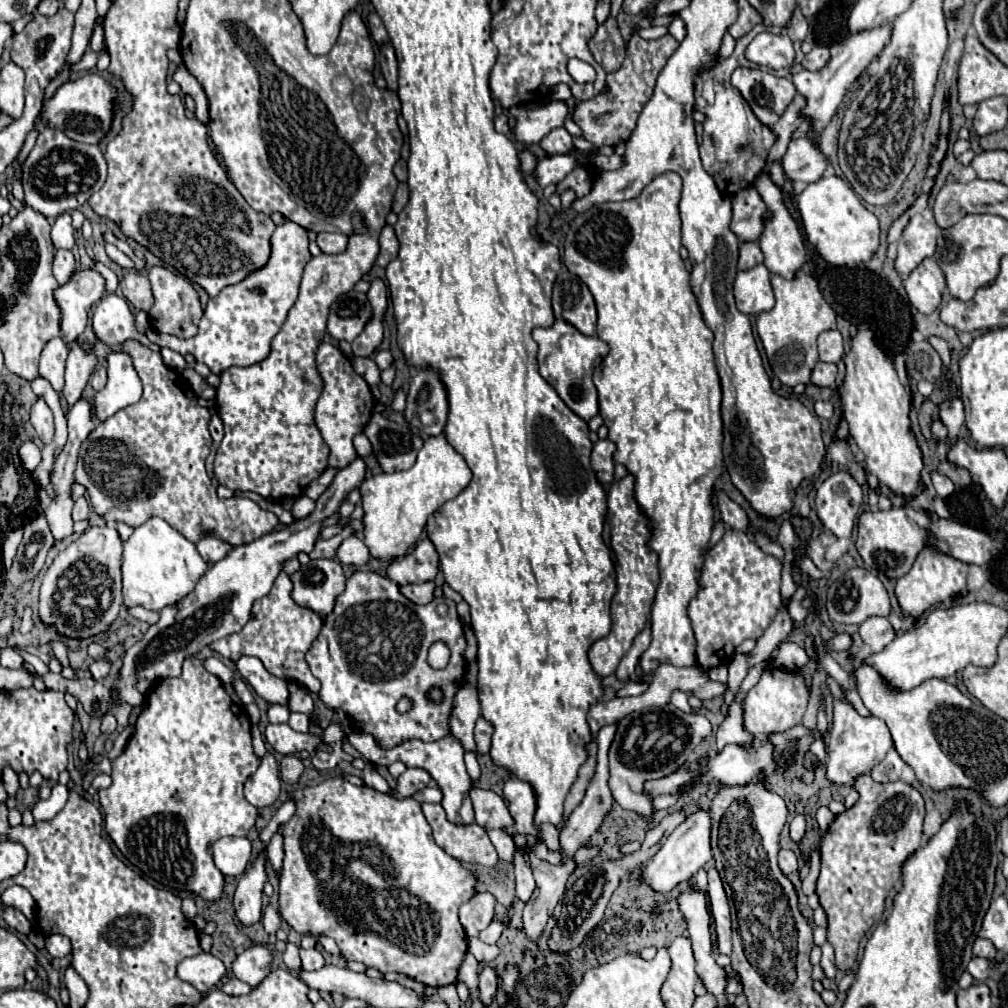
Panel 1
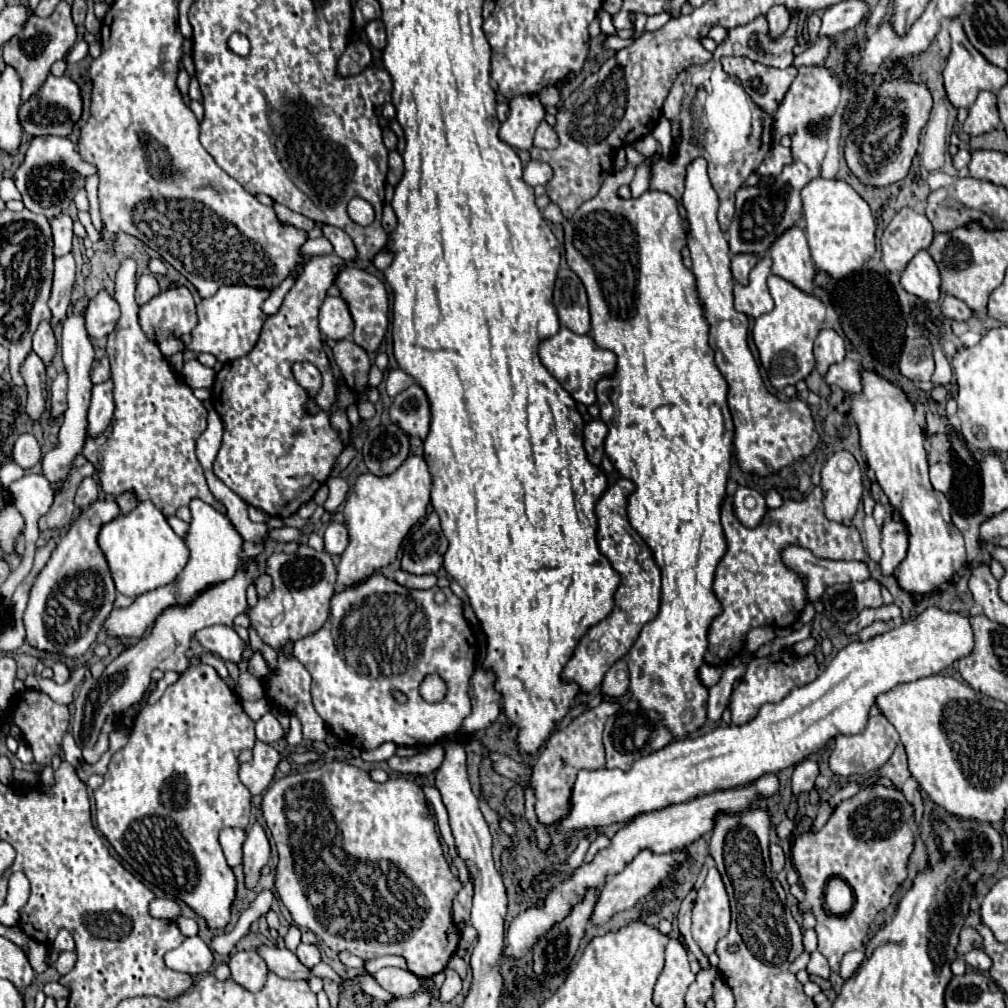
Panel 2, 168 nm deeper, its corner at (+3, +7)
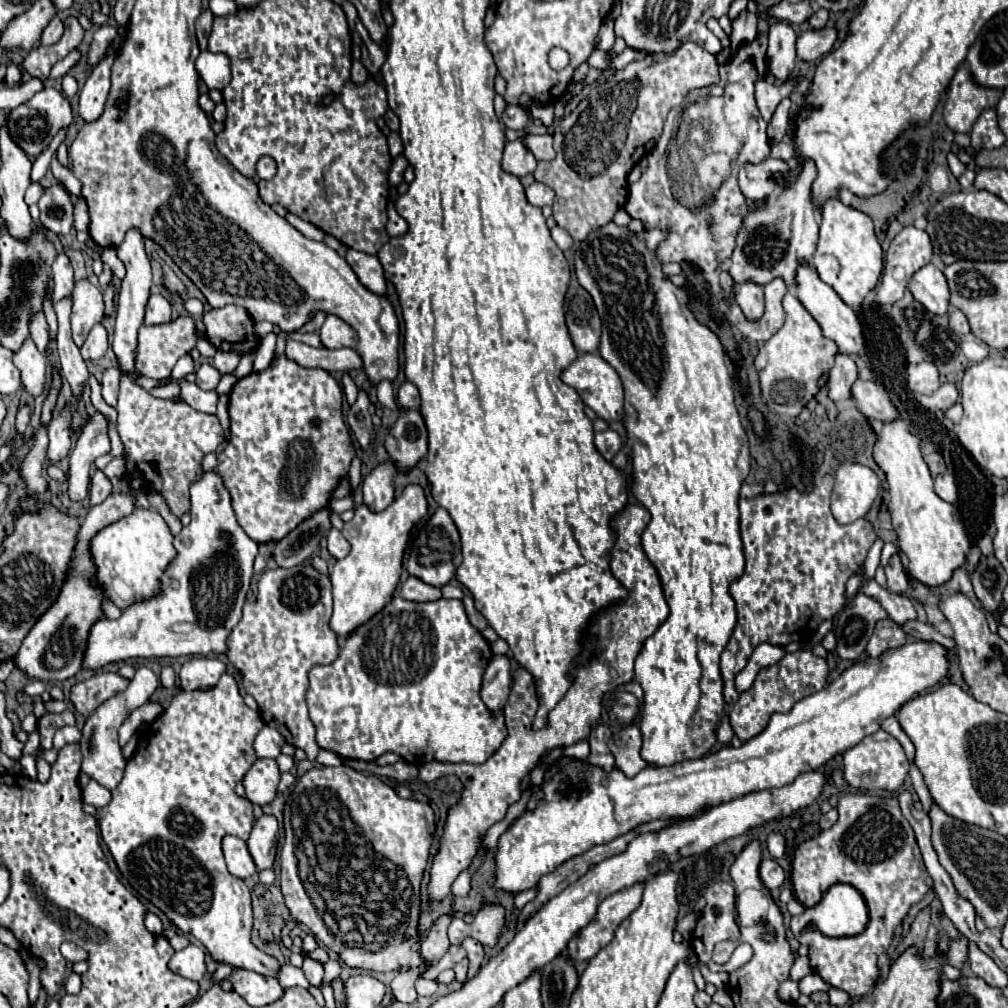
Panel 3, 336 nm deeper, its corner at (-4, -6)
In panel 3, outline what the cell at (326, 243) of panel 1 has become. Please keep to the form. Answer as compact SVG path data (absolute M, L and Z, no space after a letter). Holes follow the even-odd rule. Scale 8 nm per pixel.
M347 250L345 256L347 264L353 268L353 272L357 274L359 282L375 292L375 294L385 294L387 284L385 284L385 276L383 276L383 266L379 262L377 256L373 254L365 254L365 252L357 252L357 250Z

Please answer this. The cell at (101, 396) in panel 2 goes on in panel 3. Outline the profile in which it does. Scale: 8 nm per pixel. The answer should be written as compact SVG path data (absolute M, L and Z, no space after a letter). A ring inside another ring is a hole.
M97 412L91 422L83 428L73 452L69 454L69 500L81 502L89 494L89 466L97 456L103 456L111 450L107 436L109 422L101 412Z

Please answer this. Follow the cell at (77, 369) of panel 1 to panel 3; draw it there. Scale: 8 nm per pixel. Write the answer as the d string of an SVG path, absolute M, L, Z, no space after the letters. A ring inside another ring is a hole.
M71 408L63 410L49 424L49 450L47 450L49 462L59 462L69 454L71 448L69 428L71 428Z

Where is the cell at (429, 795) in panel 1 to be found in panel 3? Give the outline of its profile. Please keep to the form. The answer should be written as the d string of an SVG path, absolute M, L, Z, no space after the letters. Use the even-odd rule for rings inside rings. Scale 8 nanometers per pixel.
M465 940L461 944L467 952L467 958L469 958L469 974L467 978L473 978L477 972L479 972L479 966L481 966L481 960L483 960L483 946L479 940Z

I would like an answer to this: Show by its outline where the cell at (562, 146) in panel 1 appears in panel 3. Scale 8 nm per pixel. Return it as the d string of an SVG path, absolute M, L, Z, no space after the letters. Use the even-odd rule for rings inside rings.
M549 134L545 136L527 136L523 140L525 148L533 152L533 156L537 160L553 160L555 158L555 150L553 150L553 138Z

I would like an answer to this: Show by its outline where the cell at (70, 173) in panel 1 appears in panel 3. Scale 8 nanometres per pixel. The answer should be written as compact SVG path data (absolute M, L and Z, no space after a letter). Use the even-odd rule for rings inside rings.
M57 184L49 186L39 200L41 224L55 234L69 234L73 226L73 202L71 196Z

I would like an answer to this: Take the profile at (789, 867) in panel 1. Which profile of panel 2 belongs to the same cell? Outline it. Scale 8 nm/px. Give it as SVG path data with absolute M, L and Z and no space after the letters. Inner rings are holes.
M772 843L770 845L770 859L772 859L772 869L778 873L778 871L782 871L784 869L784 851L782 851L782 847L778 845L778 843Z

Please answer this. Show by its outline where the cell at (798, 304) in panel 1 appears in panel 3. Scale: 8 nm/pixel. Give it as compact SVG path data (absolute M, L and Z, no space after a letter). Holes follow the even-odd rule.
M791 292L785 294L783 308L787 320L771 340L759 346L755 368L759 370L757 374L761 382L761 396L767 402L767 406L779 414L797 418L801 410L807 406L807 402L819 392L823 380L827 380L827 374L835 362L837 346L835 342L823 336L817 320Z

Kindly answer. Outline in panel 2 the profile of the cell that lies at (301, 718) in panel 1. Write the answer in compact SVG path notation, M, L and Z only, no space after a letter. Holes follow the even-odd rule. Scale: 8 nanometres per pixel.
M290 715L290 731L286 735L288 745L298 745L302 741L302 723L296 715Z

